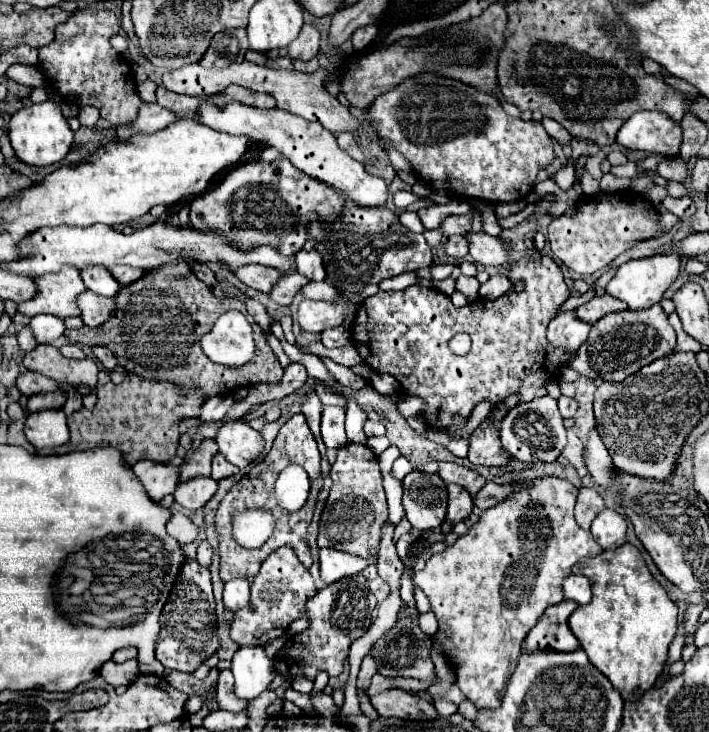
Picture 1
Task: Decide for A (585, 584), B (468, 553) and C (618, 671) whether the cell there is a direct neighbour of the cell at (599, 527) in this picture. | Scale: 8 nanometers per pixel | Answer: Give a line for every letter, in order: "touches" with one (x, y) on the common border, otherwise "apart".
A: apart
B: touches (596, 540)
C: touches (615, 548)

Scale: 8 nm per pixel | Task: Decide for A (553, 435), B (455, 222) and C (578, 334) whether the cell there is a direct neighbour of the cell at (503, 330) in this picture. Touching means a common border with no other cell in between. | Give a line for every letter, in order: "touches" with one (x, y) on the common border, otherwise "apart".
A: touches (533, 398)
B: apart
C: touches (552, 343)

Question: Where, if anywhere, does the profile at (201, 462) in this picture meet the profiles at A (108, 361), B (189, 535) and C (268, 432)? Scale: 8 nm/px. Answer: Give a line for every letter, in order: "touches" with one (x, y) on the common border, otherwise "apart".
A: apart
B: apart
C: apart

